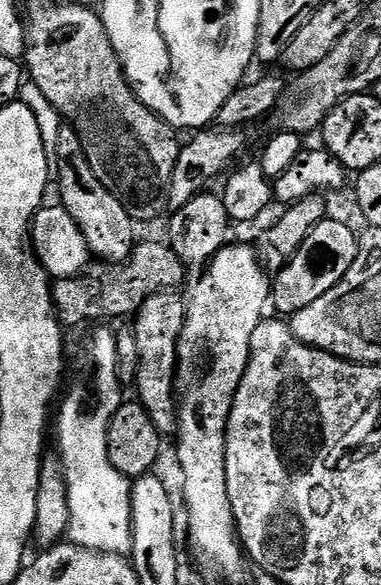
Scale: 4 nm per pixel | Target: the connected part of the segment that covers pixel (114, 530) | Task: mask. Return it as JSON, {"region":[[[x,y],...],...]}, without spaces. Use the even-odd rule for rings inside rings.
{"region":[[[100,325],[88,339],[84,356],[80,359],[81,371],[77,383],[60,407],[60,420],[55,420],[54,431],[60,434],[58,458],[64,464],[64,476],[68,486],[70,521],[67,542],[75,547],[105,551],[127,556],[132,549],[131,491],[132,483],[108,460],[106,433],[114,413],[120,408],[120,383],[131,388],[140,364],[138,347],[132,343],[128,351],[120,347],[116,351],[116,339],[108,325]]]}

